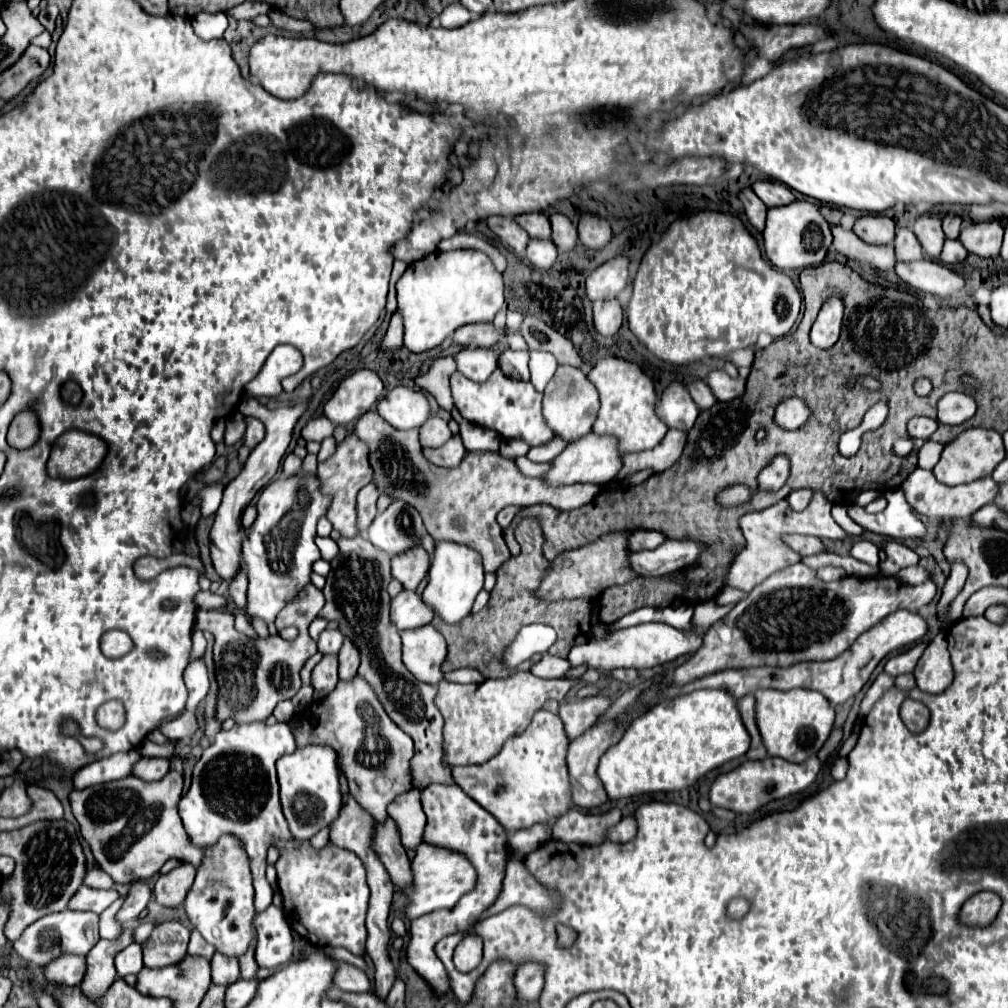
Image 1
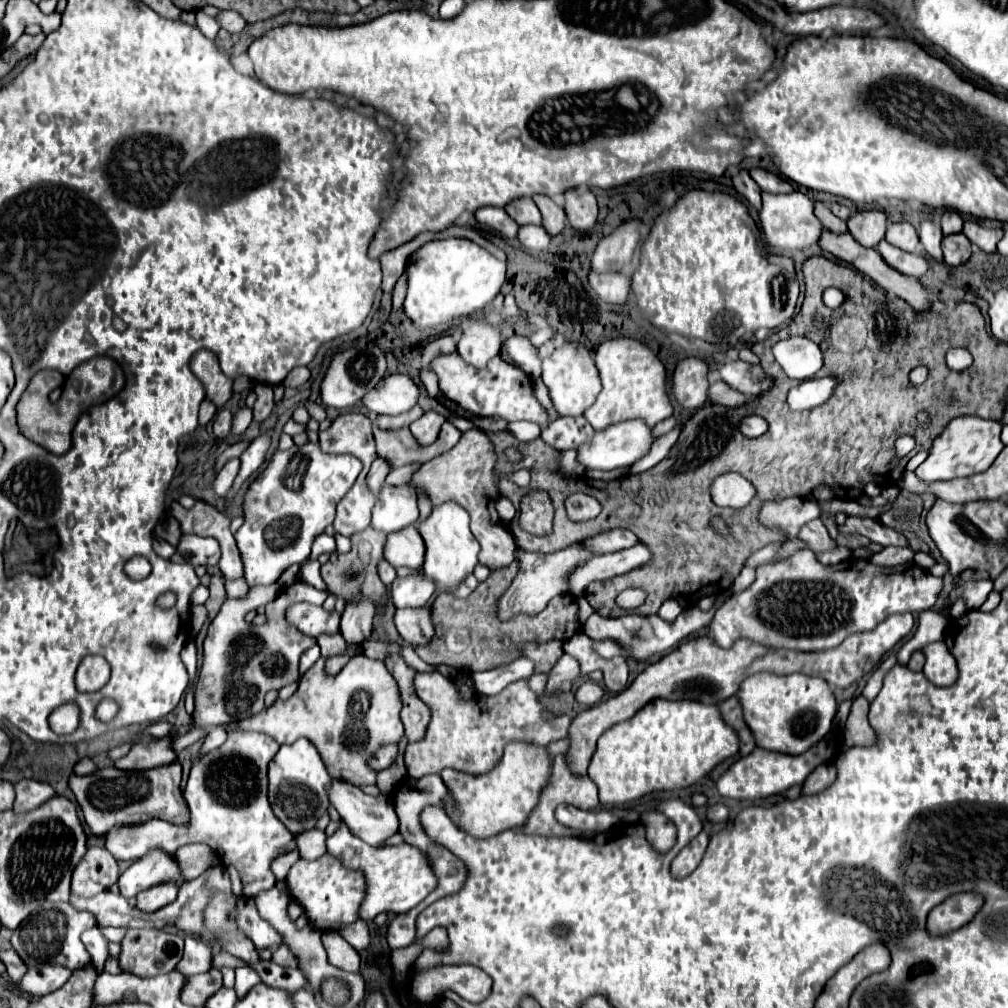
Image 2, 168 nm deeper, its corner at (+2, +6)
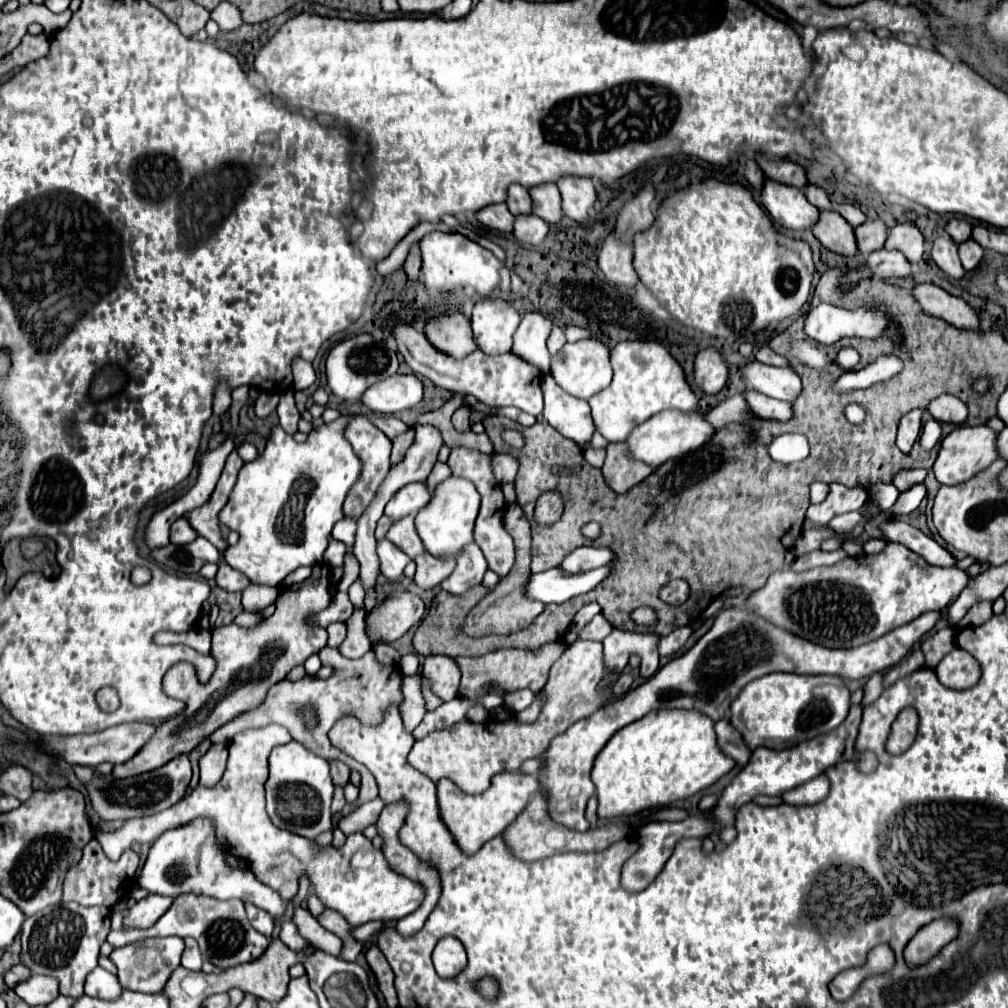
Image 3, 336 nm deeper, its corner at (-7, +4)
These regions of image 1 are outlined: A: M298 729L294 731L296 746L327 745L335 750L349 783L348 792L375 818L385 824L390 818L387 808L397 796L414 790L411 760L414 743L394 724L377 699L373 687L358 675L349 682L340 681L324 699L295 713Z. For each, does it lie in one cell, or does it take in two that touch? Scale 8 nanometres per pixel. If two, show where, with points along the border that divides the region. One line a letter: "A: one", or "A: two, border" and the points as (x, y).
A: one

